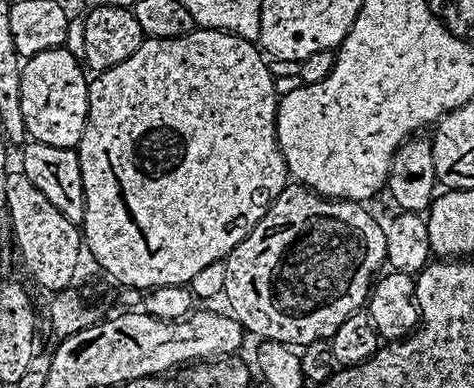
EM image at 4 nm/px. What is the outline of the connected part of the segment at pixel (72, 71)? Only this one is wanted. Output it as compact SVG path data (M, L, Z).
M66 48L44 50L24 59L21 67L21 99L25 133L34 142L74 149L85 131L89 115L89 83L79 58Z

